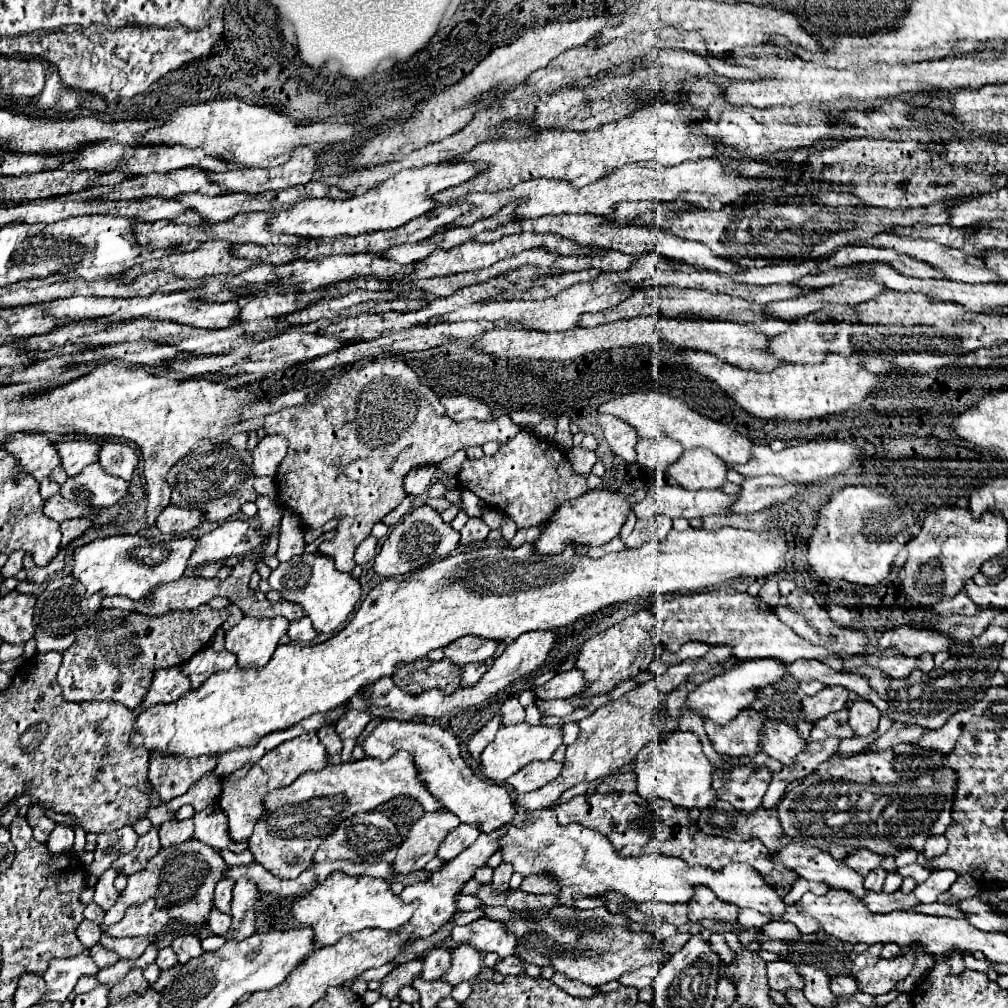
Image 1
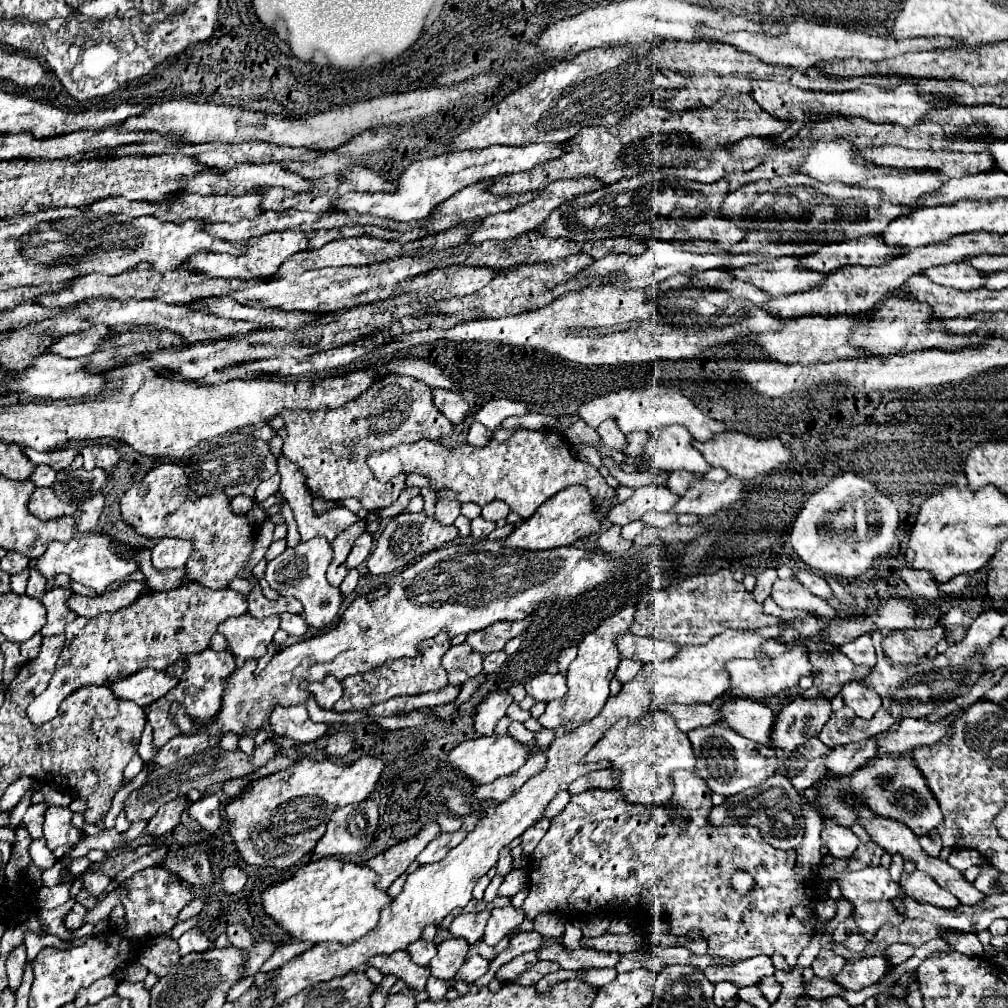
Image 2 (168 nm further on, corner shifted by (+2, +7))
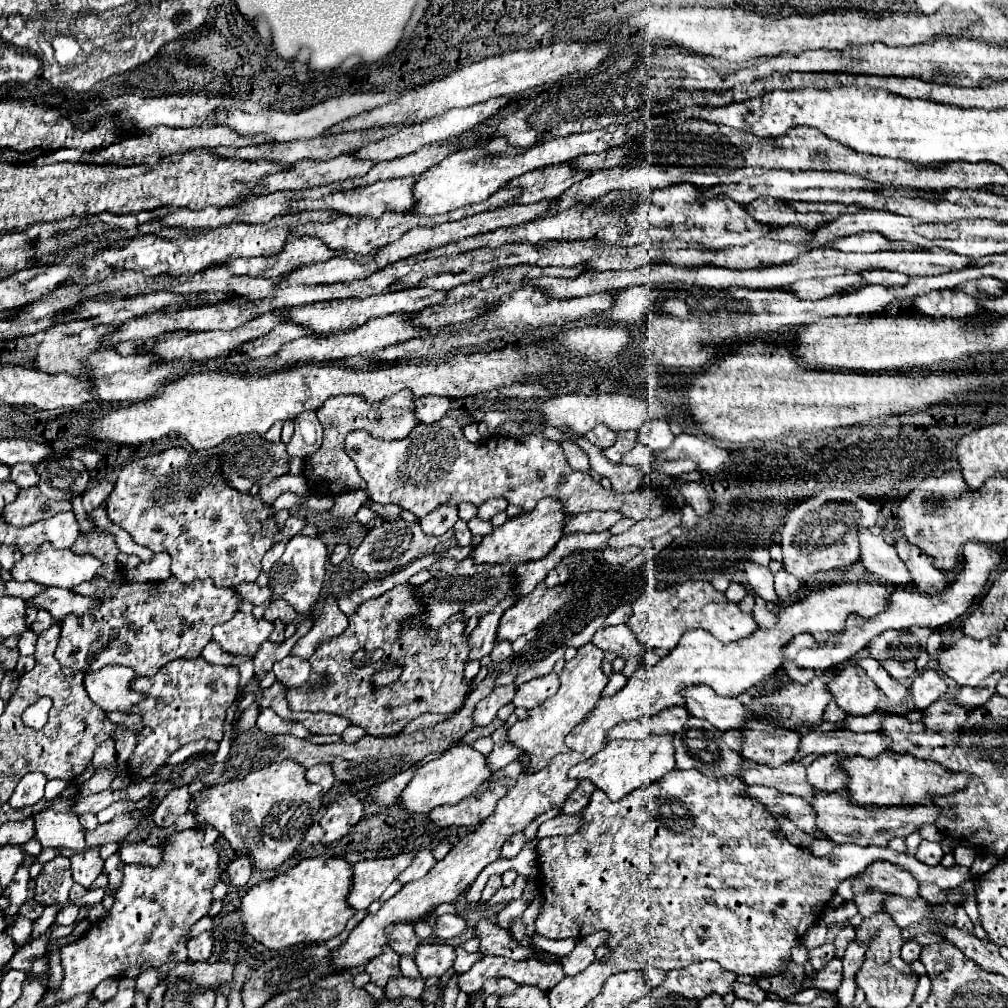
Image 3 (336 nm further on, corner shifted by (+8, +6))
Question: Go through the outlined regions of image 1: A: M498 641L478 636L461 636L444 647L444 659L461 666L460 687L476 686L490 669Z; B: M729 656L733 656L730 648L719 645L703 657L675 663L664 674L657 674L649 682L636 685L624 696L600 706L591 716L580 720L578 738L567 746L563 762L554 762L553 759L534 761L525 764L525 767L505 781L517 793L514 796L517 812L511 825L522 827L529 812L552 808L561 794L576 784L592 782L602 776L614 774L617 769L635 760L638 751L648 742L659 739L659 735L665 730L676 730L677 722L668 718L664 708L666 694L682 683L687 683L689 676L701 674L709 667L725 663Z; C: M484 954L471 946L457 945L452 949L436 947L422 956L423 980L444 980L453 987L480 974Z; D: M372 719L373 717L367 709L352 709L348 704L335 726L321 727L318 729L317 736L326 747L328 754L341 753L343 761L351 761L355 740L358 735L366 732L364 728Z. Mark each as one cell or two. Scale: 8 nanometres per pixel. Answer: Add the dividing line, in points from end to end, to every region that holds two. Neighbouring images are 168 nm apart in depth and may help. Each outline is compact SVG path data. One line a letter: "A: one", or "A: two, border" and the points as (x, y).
A: two, border (489, 663), (474, 661), (461, 666)
B: two, border (561, 763), (561, 772), (554, 779), (537, 789), (516, 794)
C: two, border (451, 949), (450, 964), (441, 975), (441, 979)
D: two, border (334, 726), (335, 731), (341, 738), (341, 752)

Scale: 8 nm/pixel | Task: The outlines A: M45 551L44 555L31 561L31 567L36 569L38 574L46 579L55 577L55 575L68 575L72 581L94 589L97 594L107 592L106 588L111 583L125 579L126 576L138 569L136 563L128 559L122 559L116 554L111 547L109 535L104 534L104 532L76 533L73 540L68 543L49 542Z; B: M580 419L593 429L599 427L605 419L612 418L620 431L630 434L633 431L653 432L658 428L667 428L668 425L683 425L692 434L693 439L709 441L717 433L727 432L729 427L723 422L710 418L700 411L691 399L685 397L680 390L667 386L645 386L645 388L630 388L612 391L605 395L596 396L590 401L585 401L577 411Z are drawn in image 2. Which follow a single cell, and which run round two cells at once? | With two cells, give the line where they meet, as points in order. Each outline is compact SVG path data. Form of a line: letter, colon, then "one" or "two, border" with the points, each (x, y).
A: one
B: one

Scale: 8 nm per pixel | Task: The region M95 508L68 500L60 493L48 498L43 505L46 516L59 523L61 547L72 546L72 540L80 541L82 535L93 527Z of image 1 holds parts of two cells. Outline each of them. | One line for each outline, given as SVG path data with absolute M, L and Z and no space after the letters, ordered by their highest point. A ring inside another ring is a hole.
M60 493L48 498L43 505L46 516L58 523L78 518L92 518L95 508L80 504L75 500L68 500Z
M78 518L59 523L61 530L61 547L72 546L72 540L80 541L82 535L94 525L93 518Z

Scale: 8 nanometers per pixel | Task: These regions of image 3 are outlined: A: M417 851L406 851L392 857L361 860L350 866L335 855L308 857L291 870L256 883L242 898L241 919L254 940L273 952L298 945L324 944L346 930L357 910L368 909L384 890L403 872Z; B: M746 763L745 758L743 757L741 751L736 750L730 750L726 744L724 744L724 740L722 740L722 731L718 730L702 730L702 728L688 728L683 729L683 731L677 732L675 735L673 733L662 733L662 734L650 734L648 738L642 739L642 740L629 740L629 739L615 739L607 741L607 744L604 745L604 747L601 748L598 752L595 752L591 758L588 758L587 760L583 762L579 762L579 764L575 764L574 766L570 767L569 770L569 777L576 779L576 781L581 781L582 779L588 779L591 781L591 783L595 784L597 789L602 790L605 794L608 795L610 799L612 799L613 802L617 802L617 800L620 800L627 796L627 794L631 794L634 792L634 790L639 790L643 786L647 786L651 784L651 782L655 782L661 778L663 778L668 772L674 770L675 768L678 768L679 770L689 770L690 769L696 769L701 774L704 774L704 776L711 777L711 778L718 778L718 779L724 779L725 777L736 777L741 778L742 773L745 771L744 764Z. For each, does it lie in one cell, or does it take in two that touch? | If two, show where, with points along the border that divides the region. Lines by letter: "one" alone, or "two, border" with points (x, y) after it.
A: two, border (351, 867), (352, 879), (347, 902), (356, 910)
B: two, border (674, 735), (672, 740), (676, 767)

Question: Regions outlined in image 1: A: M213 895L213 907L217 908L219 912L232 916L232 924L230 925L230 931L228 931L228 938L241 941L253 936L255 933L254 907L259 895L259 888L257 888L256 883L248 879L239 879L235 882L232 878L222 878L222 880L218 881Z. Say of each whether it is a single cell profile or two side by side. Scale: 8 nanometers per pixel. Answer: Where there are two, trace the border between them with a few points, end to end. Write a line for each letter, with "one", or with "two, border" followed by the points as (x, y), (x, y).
A: two, border (235, 882), (232, 886), (229, 915)

